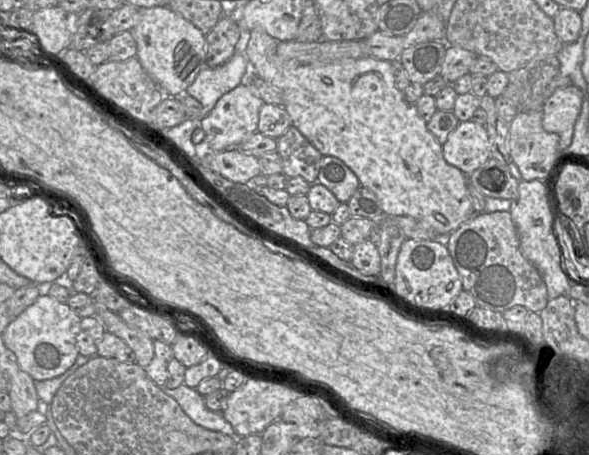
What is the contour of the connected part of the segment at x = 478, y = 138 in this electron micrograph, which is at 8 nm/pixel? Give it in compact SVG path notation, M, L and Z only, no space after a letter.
M472 120L459 122L442 145L446 162L465 175L472 174L490 158L486 127Z

